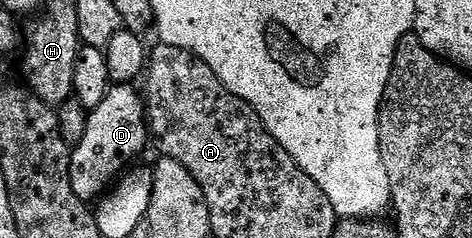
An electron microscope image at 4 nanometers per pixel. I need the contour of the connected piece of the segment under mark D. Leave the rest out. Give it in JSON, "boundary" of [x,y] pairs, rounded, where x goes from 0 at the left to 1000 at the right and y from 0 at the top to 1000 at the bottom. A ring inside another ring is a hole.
{"boundary":[[[246,353],[222,395],[214,445],[191,458],[180,529],[180,580],[150,622],[150,693],[146,697],[146,748],[155,765],[155,815],[163,832],[186,849],[212,836],[288,685],[286,672],[303,634],[316,622],[316,525],[311,513],[311,445],[305,408],[290,366],[271,353]]]}

